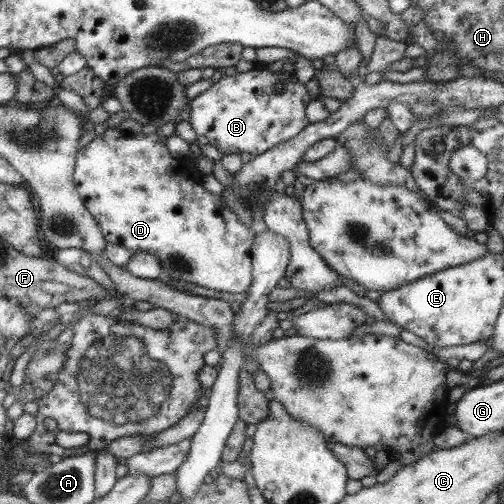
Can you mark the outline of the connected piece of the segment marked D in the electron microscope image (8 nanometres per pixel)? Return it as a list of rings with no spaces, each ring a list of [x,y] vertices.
[[[106,129],[103,134],[95,137],[88,144],[77,149],[72,179],[75,190],[78,192],[83,206],[89,211],[89,214],[92,214],[93,220],[97,222],[97,226],[99,226],[99,230],[101,230],[101,234],[103,234],[103,238],[105,238],[107,243],[122,246],[133,255],[145,252],[145,254],[157,256],[157,262],[161,264],[163,276],[167,276],[175,281],[183,280],[185,282],[191,282],[191,284],[197,284],[197,286],[211,288],[211,290],[218,290],[219,292],[247,292],[249,283],[251,283],[251,261],[249,252],[256,232],[243,225],[243,223],[237,219],[237,215],[221,201],[219,195],[209,193],[201,184],[195,184],[195,200],[193,200],[193,194],[191,194],[193,188],[191,188],[189,170],[185,172],[185,170],[181,168],[179,160],[175,160],[174,157],[169,155],[165,147],[165,142],[167,142],[167,138],[161,136],[161,134],[157,136],[152,135],[150,137],[142,134],[129,135],[117,129]]]

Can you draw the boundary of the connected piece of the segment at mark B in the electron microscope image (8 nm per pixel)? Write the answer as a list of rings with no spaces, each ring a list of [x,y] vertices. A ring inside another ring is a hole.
[[[266,67],[252,68],[246,72],[223,76],[211,84],[207,90],[197,94],[188,102],[188,122],[195,135],[204,136],[208,144],[217,148],[221,154],[247,152],[251,157],[264,153],[269,148],[285,142],[298,135],[310,122],[307,120],[305,109],[311,97],[305,89],[305,84],[299,83],[292,77],[293,73],[271,73]],[[275,83],[281,83],[280,92],[275,92]]]

